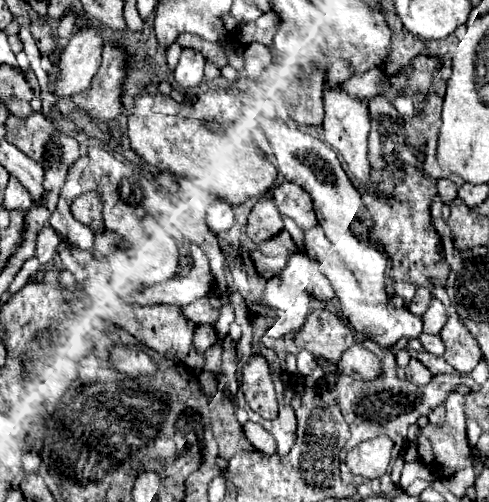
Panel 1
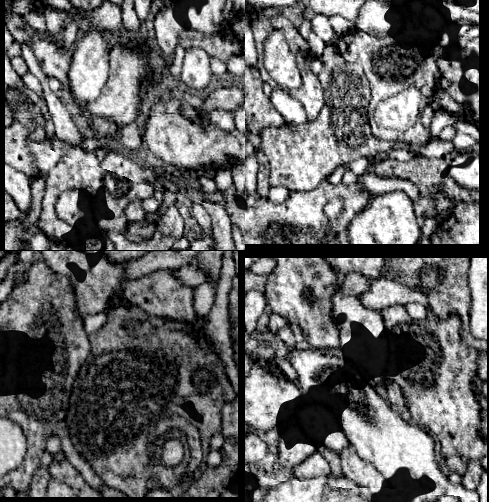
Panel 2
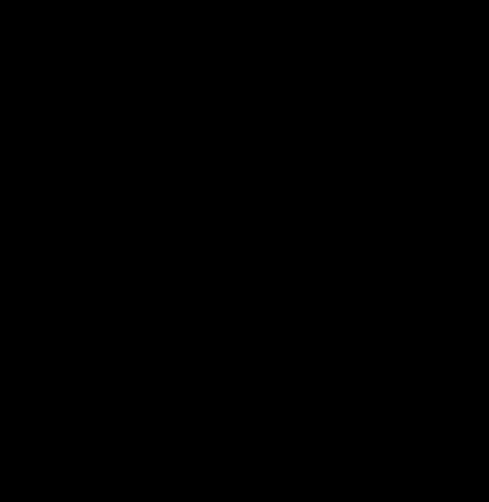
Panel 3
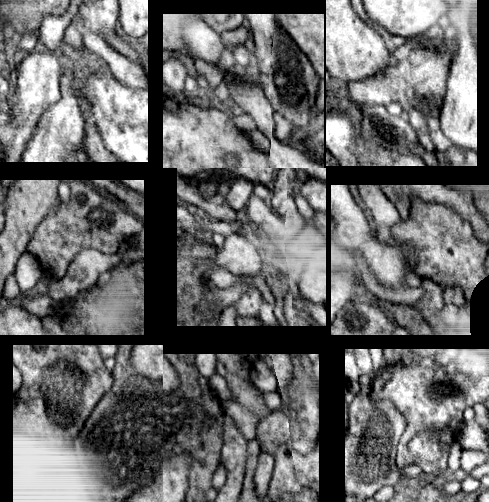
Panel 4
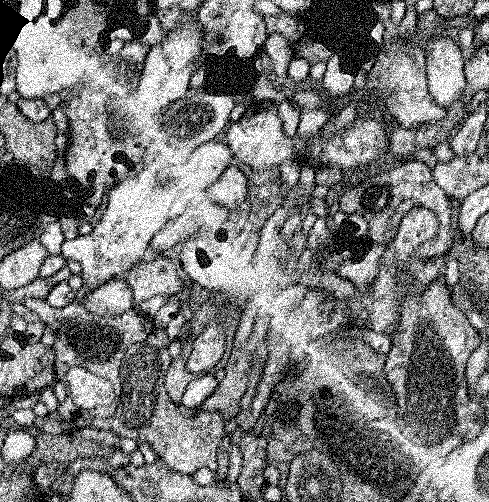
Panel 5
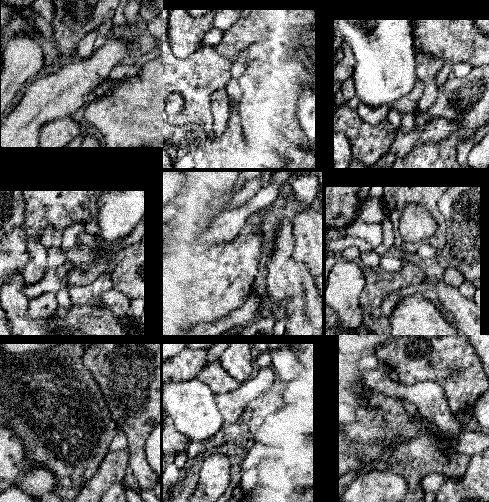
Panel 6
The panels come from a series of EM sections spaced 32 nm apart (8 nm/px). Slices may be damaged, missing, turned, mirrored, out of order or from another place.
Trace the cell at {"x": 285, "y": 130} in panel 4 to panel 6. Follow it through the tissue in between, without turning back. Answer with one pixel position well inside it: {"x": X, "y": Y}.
{"x": 86, "y": 48}

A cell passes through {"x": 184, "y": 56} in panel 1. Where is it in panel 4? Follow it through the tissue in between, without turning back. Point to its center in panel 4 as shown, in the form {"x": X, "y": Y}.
{"x": 173, "y": 73}

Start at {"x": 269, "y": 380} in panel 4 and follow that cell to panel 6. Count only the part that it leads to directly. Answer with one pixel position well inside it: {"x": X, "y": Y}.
{"x": 228, "y": 17}

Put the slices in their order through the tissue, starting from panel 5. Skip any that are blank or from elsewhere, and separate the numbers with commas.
5, 2, 1, 6, 4

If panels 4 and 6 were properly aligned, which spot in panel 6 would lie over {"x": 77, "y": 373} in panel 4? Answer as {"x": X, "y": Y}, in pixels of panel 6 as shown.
{"x": 118, "y": 353}

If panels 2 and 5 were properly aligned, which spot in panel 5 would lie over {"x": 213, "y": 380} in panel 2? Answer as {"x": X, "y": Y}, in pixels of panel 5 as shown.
{"x": 277, "y": 414}

